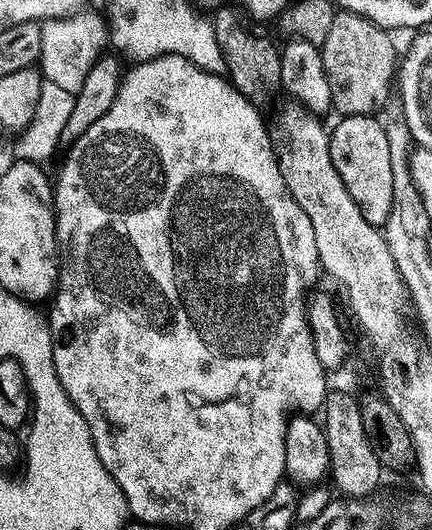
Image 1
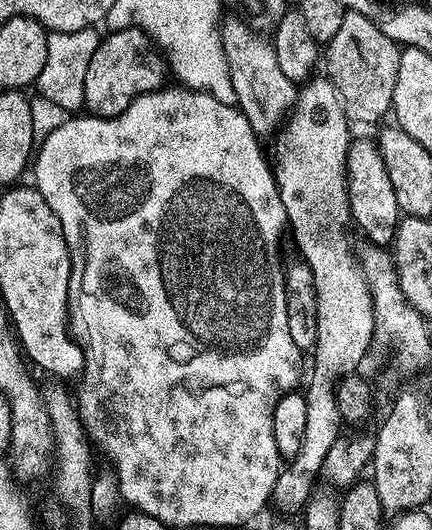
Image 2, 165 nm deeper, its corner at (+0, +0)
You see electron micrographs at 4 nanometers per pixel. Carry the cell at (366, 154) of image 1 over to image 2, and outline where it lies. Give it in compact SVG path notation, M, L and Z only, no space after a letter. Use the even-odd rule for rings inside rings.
M353 139L348 145L348 197L352 222L357 229L364 231L364 236L372 244L391 245L396 228L402 219L398 198L394 198L394 186L390 174L386 174L386 164L382 162L379 143L372 140Z

